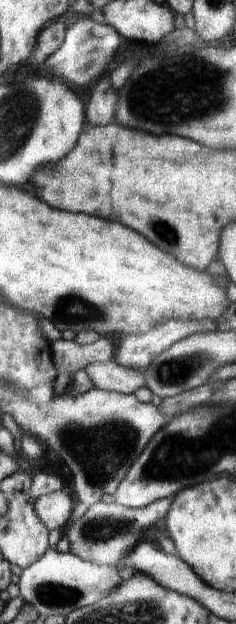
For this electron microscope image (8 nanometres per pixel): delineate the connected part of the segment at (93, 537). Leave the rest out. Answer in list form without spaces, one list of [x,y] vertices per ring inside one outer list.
[[[173,497],[157,499],[155,503],[141,508],[122,507],[108,499],[92,504],[75,524],[68,524],[65,528],[64,533],[70,544],[69,552],[92,563],[118,567],[115,562],[121,558],[123,550],[129,546],[131,548],[137,546],[137,536],[145,532],[145,528],[151,528],[157,520],[163,520],[166,517],[172,500]]]

